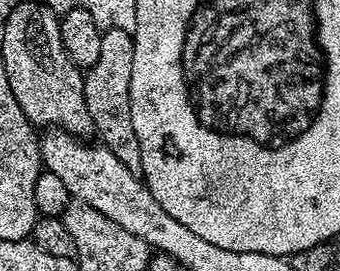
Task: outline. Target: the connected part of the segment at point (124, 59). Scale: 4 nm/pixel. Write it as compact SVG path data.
M115 26L102 30L100 40L100 60L92 64L84 74L84 100L88 104L88 112L94 121L95 131L100 135L101 141L111 148L118 146L137 147L136 132L132 128L130 115L130 81L132 80L132 56L134 55L134 36L129 30L121 30Z

